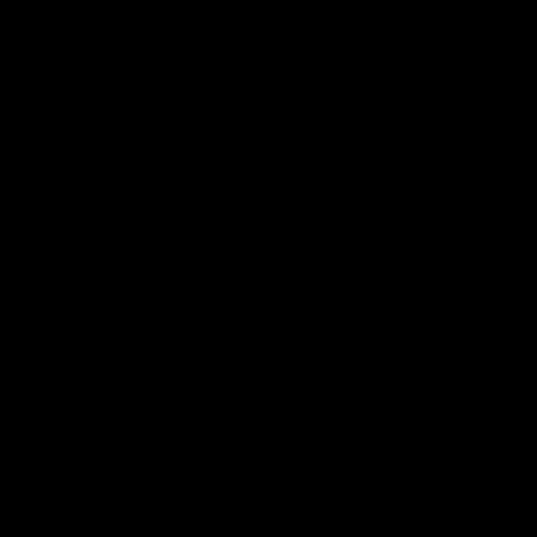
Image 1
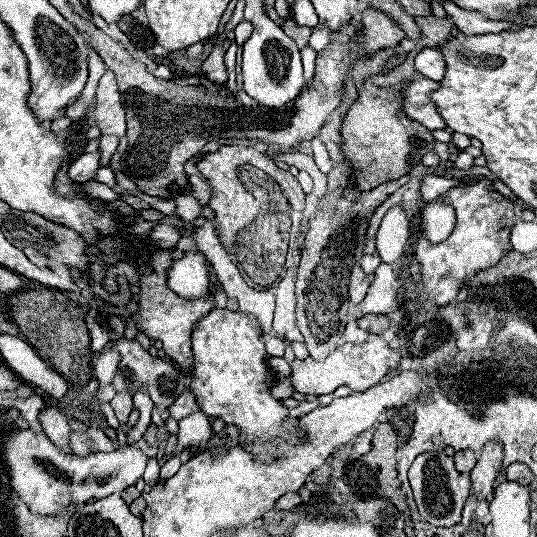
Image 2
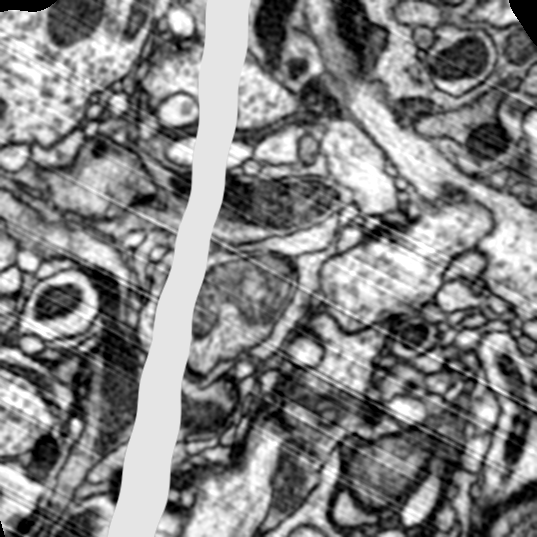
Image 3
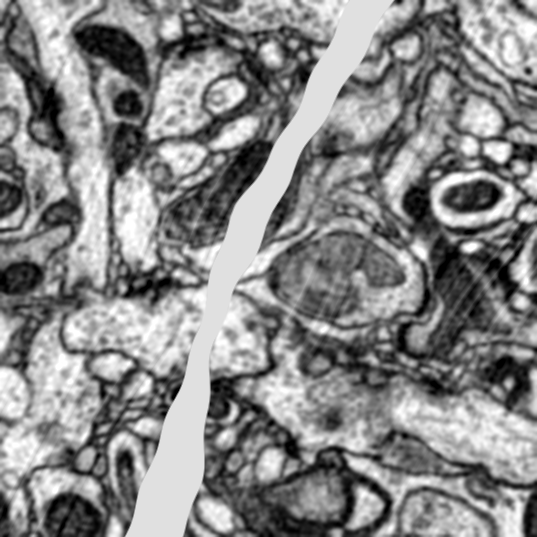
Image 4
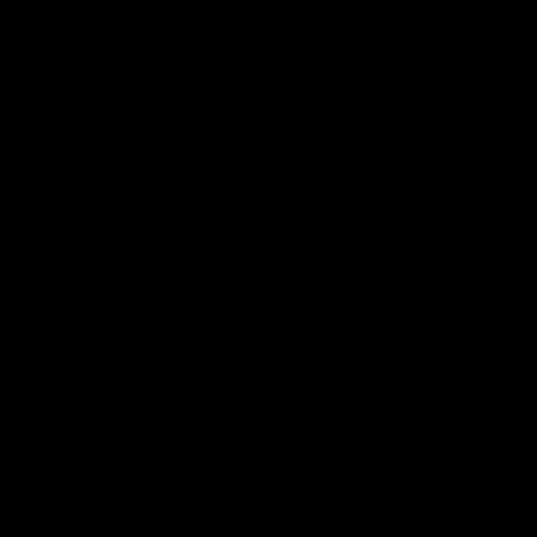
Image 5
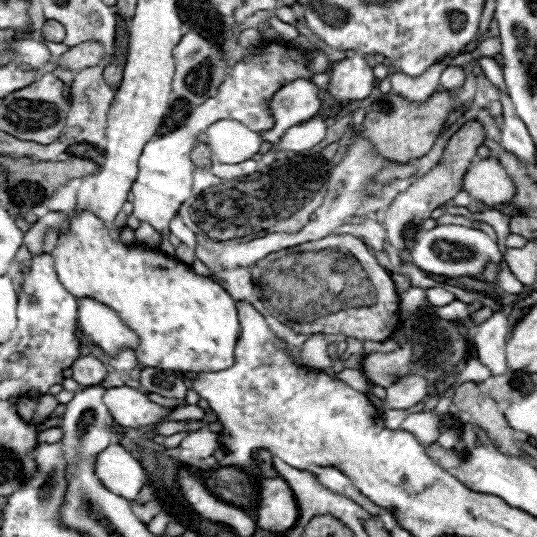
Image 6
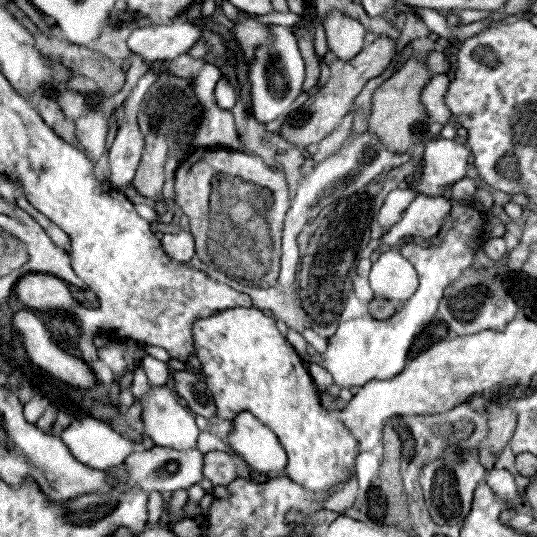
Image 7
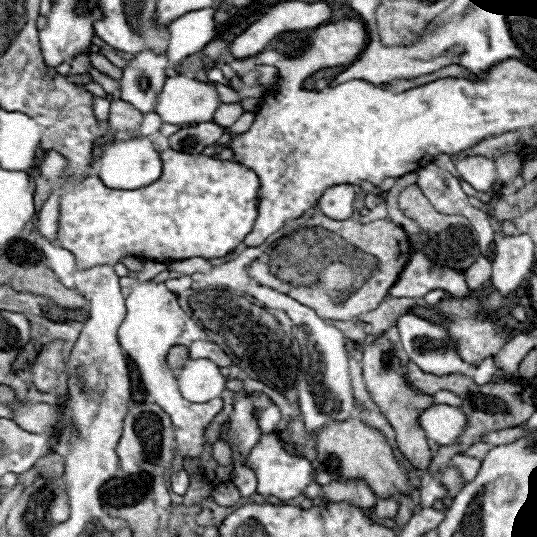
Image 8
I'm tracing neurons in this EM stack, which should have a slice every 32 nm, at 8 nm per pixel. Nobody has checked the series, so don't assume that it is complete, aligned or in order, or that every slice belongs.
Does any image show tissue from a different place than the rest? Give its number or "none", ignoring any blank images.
none

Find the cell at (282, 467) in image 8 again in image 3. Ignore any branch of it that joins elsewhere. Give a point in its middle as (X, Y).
(118, 104)

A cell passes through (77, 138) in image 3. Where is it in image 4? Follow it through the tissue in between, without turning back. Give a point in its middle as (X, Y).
(366, 71)

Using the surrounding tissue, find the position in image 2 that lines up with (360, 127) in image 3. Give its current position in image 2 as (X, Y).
(390, 375)

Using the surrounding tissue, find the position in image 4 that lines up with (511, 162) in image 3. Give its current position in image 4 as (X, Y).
(15, 307)

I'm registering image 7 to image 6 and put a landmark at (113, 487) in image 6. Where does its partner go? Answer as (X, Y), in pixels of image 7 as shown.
(78, 453)

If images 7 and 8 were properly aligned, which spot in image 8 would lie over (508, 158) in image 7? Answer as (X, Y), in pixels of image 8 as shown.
(257, 535)

